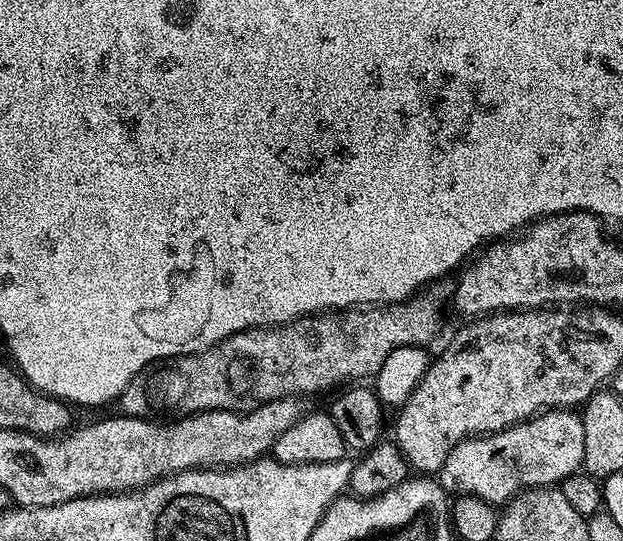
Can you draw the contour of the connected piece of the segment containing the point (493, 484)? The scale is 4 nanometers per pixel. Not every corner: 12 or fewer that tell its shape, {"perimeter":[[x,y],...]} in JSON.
{"perimeter":[[554,408],[464,438],[439,481],[504,504],[584,461],[585,423]]}

